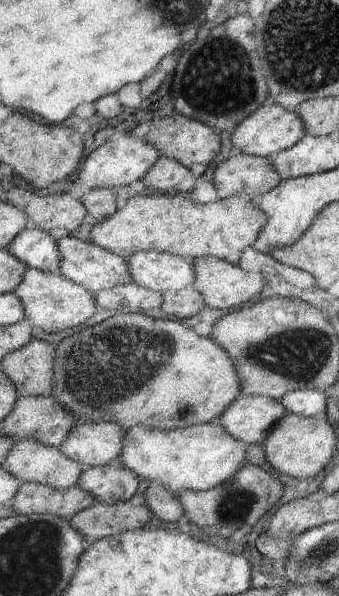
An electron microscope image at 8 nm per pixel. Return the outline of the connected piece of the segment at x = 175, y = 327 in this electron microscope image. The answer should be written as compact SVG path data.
M117 313L117 315L113 315L113 319L108 319L105 323L95 325L95 327L87 326L85 333L81 329L81 331L67 336L54 346L56 349L54 353L54 388L51 396L55 397L66 410L72 412L77 423L113 422L118 423L124 430L130 430L135 426L150 427L152 430L178 430L187 426L209 423L215 417L219 418L229 407L229 404L232 404L237 396L242 395L240 379L230 354L213 338L197 335L193 329L178 320L153 319L143 313Z

